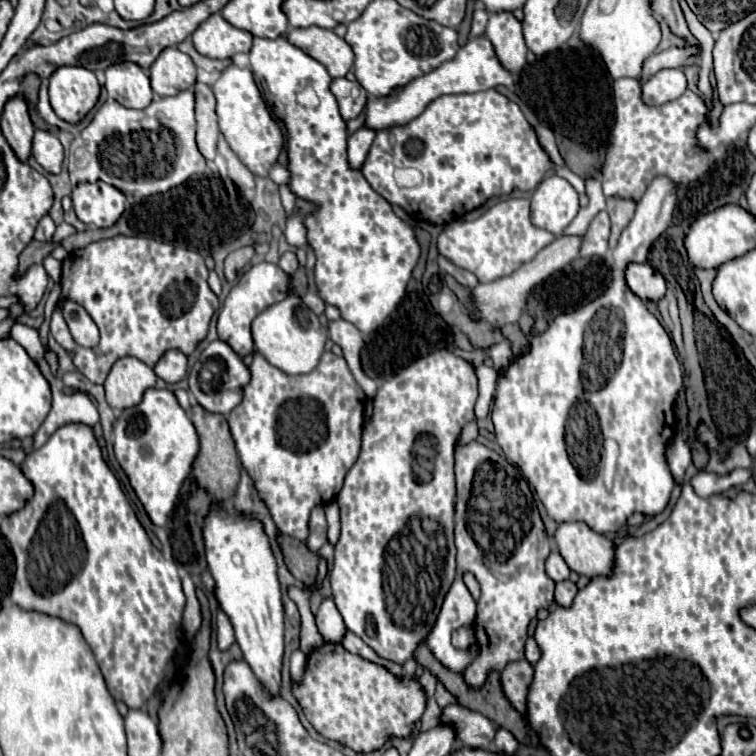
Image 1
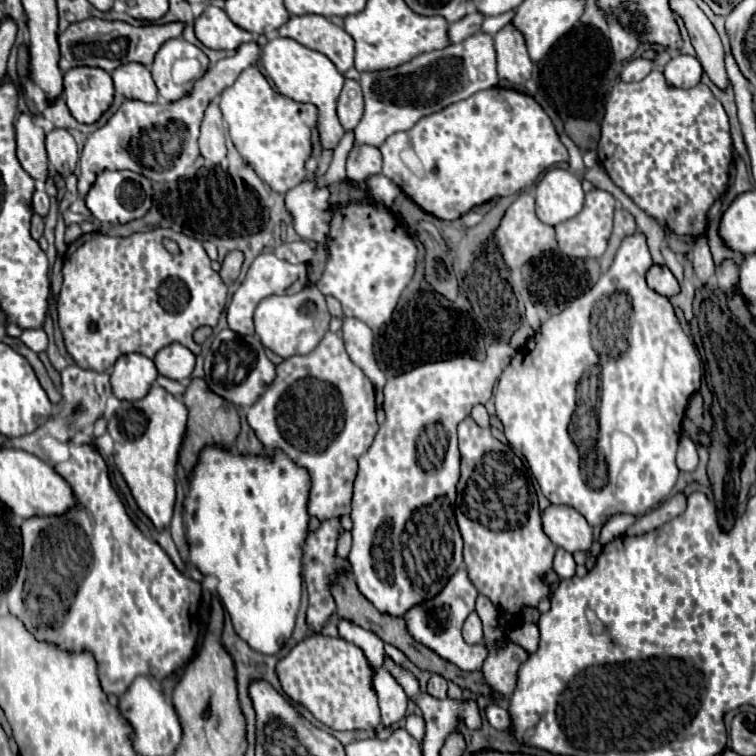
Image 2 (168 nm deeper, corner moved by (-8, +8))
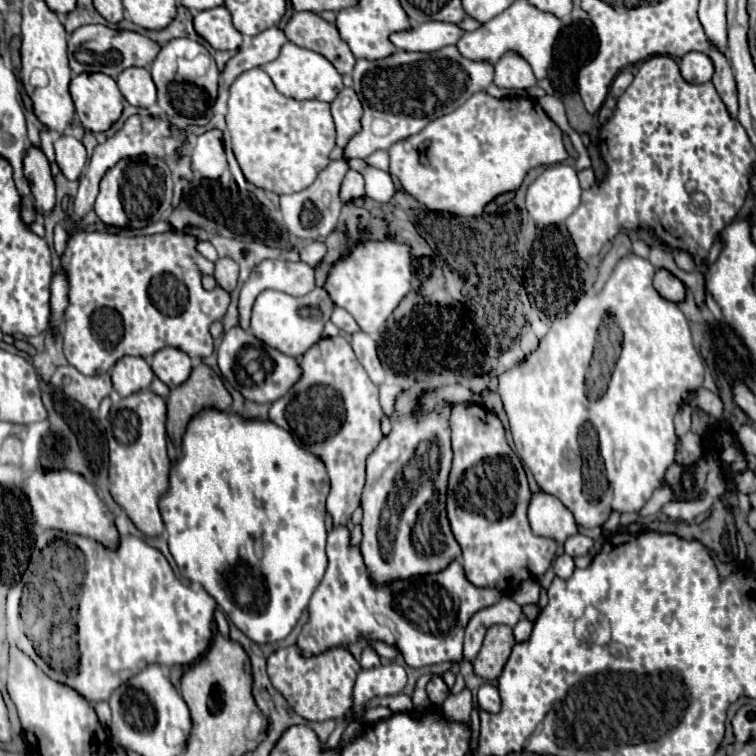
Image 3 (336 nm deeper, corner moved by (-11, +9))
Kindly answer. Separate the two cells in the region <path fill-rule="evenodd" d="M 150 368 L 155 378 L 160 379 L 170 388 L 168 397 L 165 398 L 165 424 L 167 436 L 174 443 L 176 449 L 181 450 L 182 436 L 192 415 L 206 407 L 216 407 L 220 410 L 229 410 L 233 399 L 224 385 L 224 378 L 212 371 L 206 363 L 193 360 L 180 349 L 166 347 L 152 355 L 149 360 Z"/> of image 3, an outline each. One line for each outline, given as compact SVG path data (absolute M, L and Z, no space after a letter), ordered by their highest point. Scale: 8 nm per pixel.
M166 347L152 355L149 365L155 378L160 379L172 390L188 379L194 362L184 351L174 347Z
M202 361L194 363L188 379L181 385L177 385L175 389L172 389L168 397L165 398L167 436L178 450L181 450L182 436L184 436L184 430L186 430L192 415L195 415L201 409L206 409L206 407L216 407L216 409L220 410L229 410L231 408L233 399L224 385L224 378L212 370L210 366Z

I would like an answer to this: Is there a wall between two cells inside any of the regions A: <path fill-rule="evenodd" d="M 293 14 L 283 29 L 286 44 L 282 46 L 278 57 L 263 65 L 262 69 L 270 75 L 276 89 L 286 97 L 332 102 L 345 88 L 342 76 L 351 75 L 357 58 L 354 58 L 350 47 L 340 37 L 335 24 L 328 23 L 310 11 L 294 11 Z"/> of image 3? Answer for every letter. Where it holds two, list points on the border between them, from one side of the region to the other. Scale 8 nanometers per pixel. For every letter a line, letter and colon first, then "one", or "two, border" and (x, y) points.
A: two, border (287, 41), (289, 40), (299, 46), (319, 52), (342, 75)

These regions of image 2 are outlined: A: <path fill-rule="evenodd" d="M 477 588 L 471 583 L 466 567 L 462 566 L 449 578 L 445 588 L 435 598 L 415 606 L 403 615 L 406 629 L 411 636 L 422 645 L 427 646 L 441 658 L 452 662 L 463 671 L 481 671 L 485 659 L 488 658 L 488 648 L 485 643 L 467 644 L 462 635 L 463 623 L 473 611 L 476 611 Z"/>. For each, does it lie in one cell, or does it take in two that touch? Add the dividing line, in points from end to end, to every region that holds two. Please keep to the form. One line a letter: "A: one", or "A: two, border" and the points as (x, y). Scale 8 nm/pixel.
A: one

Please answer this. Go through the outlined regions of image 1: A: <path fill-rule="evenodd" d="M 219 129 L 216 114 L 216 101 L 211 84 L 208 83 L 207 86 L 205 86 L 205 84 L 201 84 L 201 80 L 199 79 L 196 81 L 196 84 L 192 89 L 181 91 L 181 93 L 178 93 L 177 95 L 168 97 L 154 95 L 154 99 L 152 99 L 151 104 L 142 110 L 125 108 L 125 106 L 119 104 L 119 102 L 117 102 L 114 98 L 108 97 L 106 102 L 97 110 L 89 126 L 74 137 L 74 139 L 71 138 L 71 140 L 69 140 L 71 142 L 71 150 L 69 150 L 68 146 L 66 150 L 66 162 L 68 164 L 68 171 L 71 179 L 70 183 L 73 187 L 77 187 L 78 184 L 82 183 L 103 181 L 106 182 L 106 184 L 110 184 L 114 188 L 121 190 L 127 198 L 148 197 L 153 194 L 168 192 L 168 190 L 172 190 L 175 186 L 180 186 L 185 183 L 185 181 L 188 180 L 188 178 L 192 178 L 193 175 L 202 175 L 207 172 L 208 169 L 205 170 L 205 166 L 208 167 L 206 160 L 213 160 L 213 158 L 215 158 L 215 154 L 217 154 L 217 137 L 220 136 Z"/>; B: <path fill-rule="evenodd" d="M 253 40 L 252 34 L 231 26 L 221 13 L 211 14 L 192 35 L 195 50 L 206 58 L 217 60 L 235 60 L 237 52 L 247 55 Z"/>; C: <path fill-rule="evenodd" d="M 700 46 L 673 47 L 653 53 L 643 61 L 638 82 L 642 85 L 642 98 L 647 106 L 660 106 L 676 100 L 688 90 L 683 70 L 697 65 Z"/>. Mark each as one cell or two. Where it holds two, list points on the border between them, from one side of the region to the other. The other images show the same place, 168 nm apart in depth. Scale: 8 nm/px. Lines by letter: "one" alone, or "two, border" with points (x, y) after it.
A: two, border (193, 88), (195, 98), (193, 109), (195, 115), (195, 143), (198, 151), (206, 159)
B: one
C: two, border (683, 69), (680, 67), (659, 69), (642, 85)

